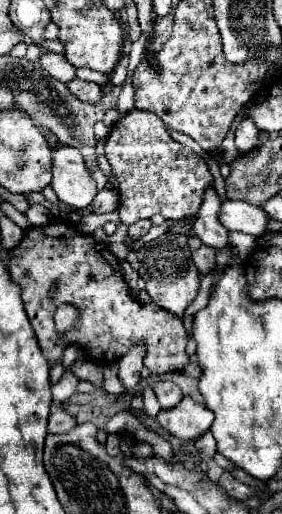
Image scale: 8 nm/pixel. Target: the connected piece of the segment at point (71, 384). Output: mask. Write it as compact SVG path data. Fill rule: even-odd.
M65 371L61 381L53 385L53 401L59 403L67 401L77 391L77 385L79 385L79 377L75 377L71 371Z

